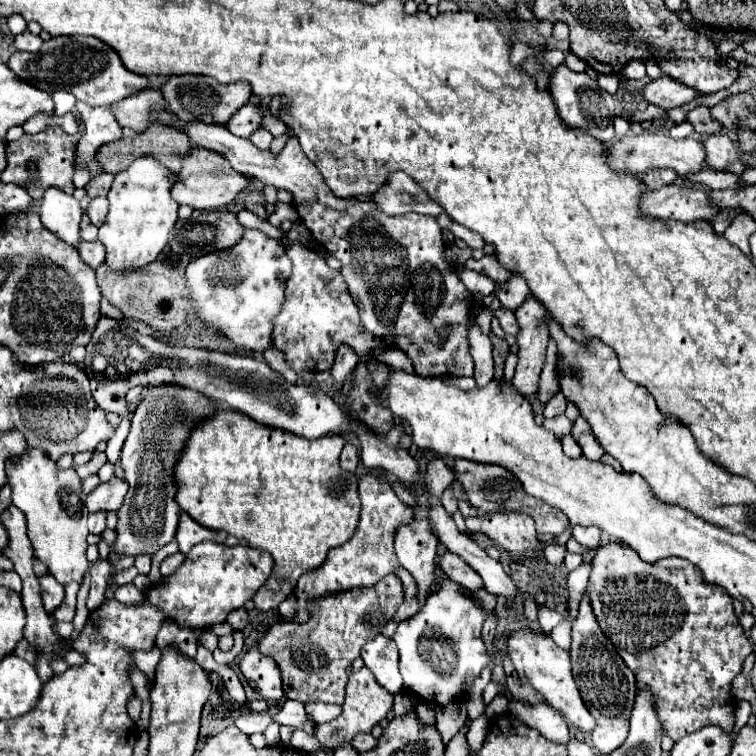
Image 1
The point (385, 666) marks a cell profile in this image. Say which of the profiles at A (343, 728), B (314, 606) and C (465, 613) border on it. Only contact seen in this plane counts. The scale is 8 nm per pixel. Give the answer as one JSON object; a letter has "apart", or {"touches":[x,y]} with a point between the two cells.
{"A":{"touches":[377,680]},"B":{"touches":[367,642]},"C":{"touches":[399,661]}}

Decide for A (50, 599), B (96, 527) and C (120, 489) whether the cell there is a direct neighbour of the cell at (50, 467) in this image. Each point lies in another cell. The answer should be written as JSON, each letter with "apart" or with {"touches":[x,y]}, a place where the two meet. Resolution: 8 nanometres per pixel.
{"A":{"touches":[56,579]},"B":{"touches":[86,523]},"C":{"touches":[86,504]}}

